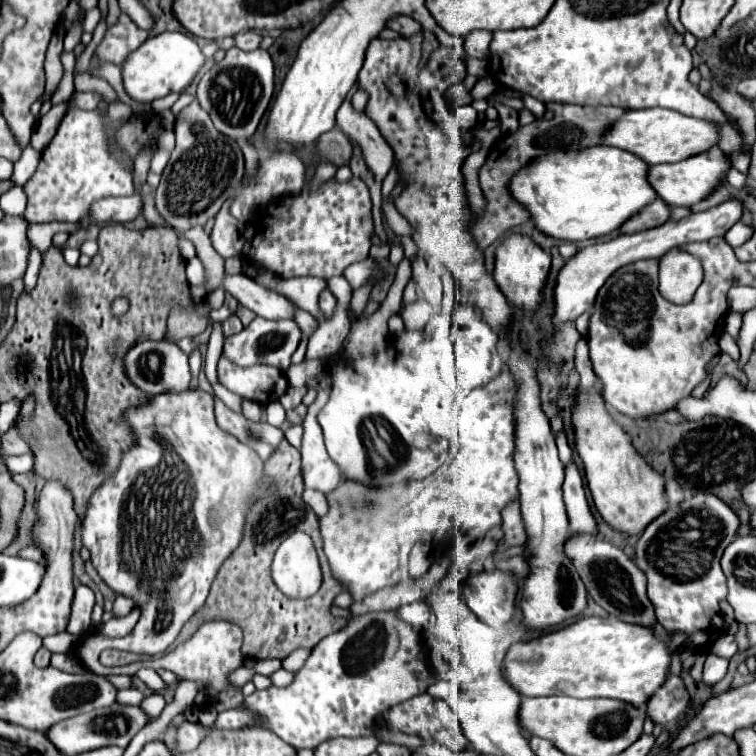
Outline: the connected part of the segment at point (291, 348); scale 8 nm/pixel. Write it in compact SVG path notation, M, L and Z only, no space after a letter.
M255 317L251 321L251 325L245 327L241 333L225 339L223 355L241 367L265 363L265 365L275 365L281 371L287 371L287 367L291 365L291 355L295 353L299 341L301 341L301 329L297 327L297 323L293 319L269 321L265 317Z

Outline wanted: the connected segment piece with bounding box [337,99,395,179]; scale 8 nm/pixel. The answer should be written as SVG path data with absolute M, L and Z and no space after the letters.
M345 99L337 111L337 127L361 145L369 169L377 179L383 179L391 169L395 155L377 125L367 117L367 113L355 111L351 99Z

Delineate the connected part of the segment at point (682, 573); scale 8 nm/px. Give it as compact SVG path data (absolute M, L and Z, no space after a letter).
M695 493L683 499L679 505L665 509L661 517L653 519L641 539L635 545L635 563L647 577L647 597L655 607L657 623L667 631L683 631L697 647L709 647L715 635L725 631L719 603L727 597L727 581L721 571L721 553L737 537L741 519L725 505L725 501L713 497L713 493Z

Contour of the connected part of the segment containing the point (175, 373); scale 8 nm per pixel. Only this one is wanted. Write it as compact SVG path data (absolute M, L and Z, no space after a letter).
M145 341L135 345L125 357L125 369L129 379L145 393L159 395L159 393L173 393L173 391L187 391L191 385L191 369L187 355L169 341Z

